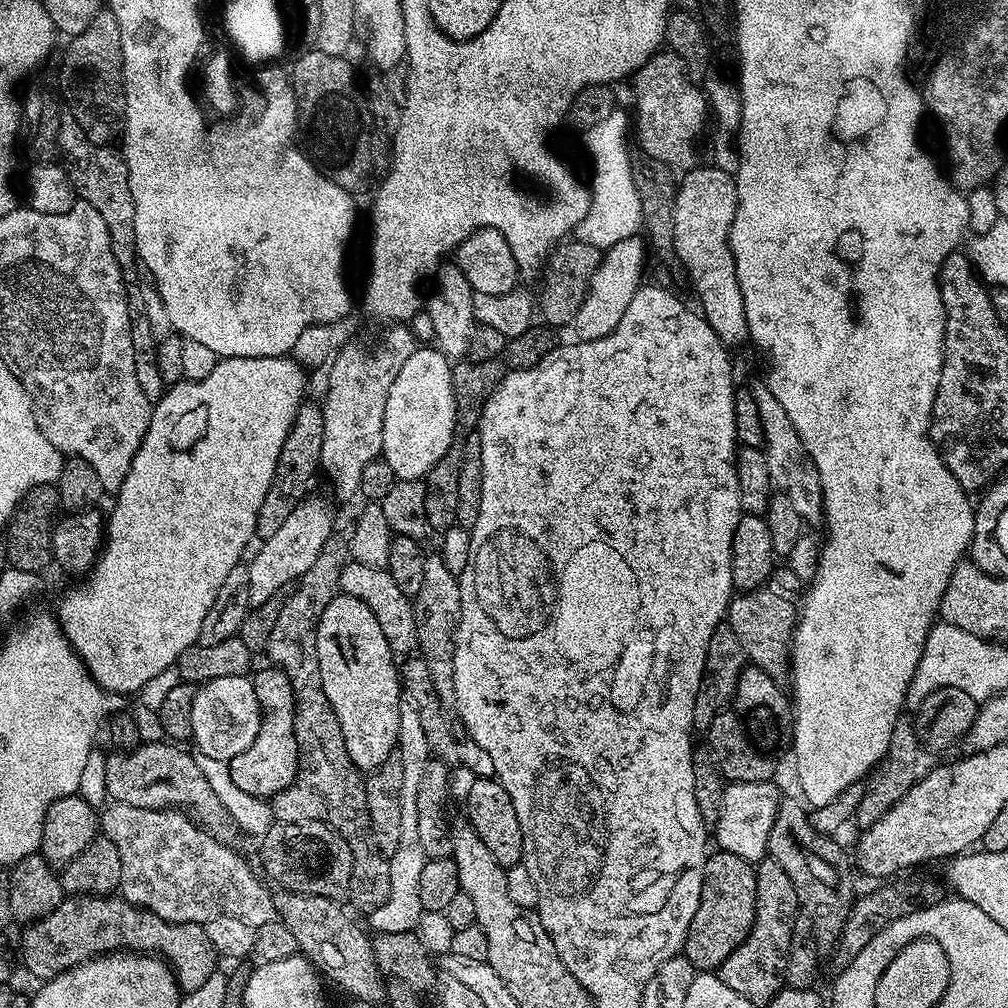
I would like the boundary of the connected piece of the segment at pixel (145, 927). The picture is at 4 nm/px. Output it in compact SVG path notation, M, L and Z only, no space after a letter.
M119 894L110 896L74 896L69 895L50 914L46 914L41 920L33 920L28 928L20 936L20 956L24 964L37 976L37 981L47 982L52 977L62 974L79 964L85 964L87 960L93 960L95 956L106 956L110 952L127 950L141 954L159 954L166 961L169 968L176 974L176 982L183 993L198 990L210 974L218 970L218 957L214 946L210 946L210 938L206 938L206 930L203 924L175 924L158 918L145 908L134 906L130 901Z

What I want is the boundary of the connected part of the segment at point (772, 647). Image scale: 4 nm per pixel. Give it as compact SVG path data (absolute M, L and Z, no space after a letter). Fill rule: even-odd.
M780 566L758 588L750 592L733 595L728 603L726 622L738 634L738 642L742 642L745 657L755 667L766 670L773 678L787 673L790 668L790 649L792 633L796 630L798 605L802 600L802 581L794 570Z

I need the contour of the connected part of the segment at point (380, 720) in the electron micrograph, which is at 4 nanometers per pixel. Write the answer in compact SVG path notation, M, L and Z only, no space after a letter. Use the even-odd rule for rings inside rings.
M337 594L322 610L322 618L316 631L318 646L318 670L322 674L322 690L326 690L326 698L330 706L334 706L334 714L338 718L338 726L342 726L342 738L346 742L346 754L350 754L350 762L359 768L361 773L373 772L386 758L397 751L398 714L402 699L400 673L394 653L386 642L386 634L382 634L382 626L378 626L378 618L374 618L374 610L366 606L358 598L350 598Z

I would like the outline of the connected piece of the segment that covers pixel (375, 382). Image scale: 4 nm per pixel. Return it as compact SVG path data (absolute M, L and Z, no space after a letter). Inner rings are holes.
M396 322L384 332L376 349L349 342L337 351L328 372L328 397L322 400L324 437L319 465L328 471L332 488L340 500L348 500L360 491L362 470L383 453L382 426L386 418L386 398L402 366L414 354L418 341L404 322Z

